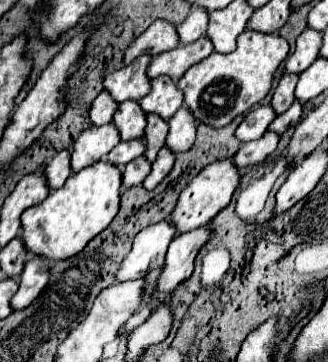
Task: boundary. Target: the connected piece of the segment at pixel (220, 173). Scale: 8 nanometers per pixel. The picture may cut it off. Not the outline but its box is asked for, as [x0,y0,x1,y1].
[168,161,240,235]

